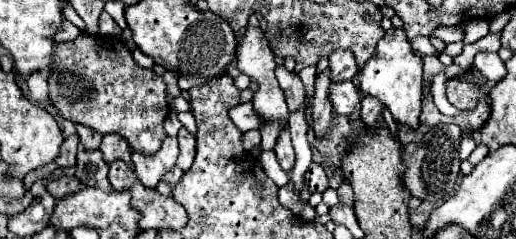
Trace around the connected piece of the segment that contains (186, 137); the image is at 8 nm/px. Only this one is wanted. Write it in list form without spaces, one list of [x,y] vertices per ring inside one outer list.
[[[184,127],[180,129],[178,133],[178,141],[180,141],[180,155],[178,155],[178,167],[182,171],[188,171],[192,167],[192,161],[194,161],[194,155],[196,155],[196,139],[192,133],[184,131]]]

